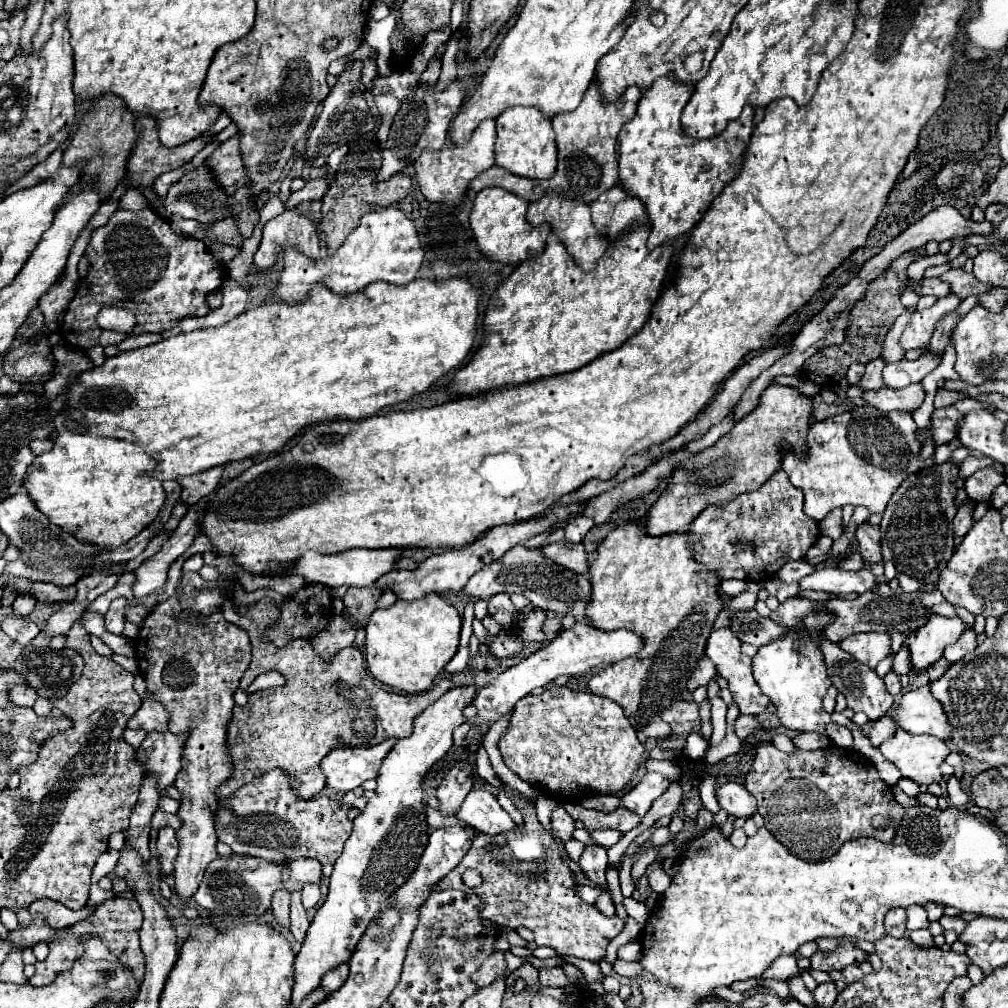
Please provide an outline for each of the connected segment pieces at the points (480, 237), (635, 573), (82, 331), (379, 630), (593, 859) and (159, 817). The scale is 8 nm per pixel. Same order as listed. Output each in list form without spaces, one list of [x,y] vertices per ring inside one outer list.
[[[483,188],[473,202],[473,212],[469,216],[473,236],[479,244],[479,250],[497,262],[505,264],[519,264],[523,260],[529,260],[529,256],[535,256],[543,250],[543,244],[547,240],[547,234],[551,232],[551,226],[547,222],[539,226],[531,226],[525,218],[529,202],[521,196],[515,196],[513,192],[505,188]]]
[[[625,524],[609,532],[609,536],[599,544],[597,558],[591,562],[589,568],[591,600],[585,608],[589,624],[597,630],[627,628],[637,636],[643,636],[641,652],[599,670],[589,680],[589,690],[621,704],[631,726],[649,738],[667,738],[671,734],[671,726],[661,720],[661,712],[669,708],[671,702],[679,698],[681,692],[687,688],[687,680],[703,656],[713,622],[723,608],[723,602],[717,594],[719,578],[715,578],[713,572],[707,572],[703,564],[693,560],[691,552],[687,550],[687,542],[687,534],[649,536],[643,532],[641,526]]]
[[[145,206],[141,210],[115,210],[109,222],[101,228],[95,228],[91,232],[89,246],[85,250],[85,256],[89,260],[89,270],[87,276],[81,278],[79,290],[75,298],[71,300],[63,322],[59,326],[61,336],[75,348],[89,350],[93,346],[111,346],[119,344],[121,340],[127,338],[123,332],[111,332],[105,328],[97,326],[97,314],[105,306],[117,306],[117,308],[127,308],[135,314],[137,324],[133,328],[133,334],[143,334],[143,332],[163,332],[163,324],[173,324],[185,316],[205,316],[211,308],[207,306],[207,294],[217,290],[223,284],[225,278],[225,268],[217,258],[207,250],[207,246],[201,240],[195,238],[185,238],[179,236],[171,230],[169,222],[159,216],[151,206]]]
[[[427,594],[419,600],[397,600],[393,606],[375,610],[367,622],[365,658],[369,672],[403,692],[427,690],[433,678],[455,656],[459,646],[461,616],[455,606],[447,604],[439,594]]]
[[[587,844],[581,858],[579,858],[579,866],[581,870],[595,882],[599,882],[603,888],[607,888],[605,884],[605,870],[607,870],[607,852],[601,846],[595,844]]]
[[[157,810],[155,814],[153,814],[153,820],[151,820],[151,828],[153,830],[161,830],[161,828],[165,828],[165,826],[171,826],[171,828],[179,828],[179,818],[175,816],[175,814],[167,814],[167,812],[163,812],[163,810]]]

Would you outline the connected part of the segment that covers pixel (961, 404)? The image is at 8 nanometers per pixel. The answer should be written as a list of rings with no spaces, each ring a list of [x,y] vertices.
[[[963,398],[963,400],[957,400],[953,406],[955,406],[959,412],[969,412],[971,410],[980,409],[993,412],[996,409],[993,405],[977,402],[977,400],[973,400],[973,398]]]

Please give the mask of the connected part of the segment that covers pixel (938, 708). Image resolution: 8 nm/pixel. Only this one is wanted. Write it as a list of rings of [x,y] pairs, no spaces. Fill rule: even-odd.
[[[921,686],[917,690],[911,690],[911,692],[903,694],[899,704],[889,710],[889,716],[893,718],[893,722],[899,728],[903,728],[903,730],[907,730],[911,734],[931,734],[931,736],[935,736],[939,740],[949,740],[951,726],[947,724],[947,716],[943,712],[943,706],[931,696],[927,686]]]

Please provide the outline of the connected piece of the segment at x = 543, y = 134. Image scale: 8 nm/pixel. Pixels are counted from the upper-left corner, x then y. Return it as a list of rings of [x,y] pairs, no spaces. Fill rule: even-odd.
[[[511,106],[497,118],[497,144],[495,144],[497,164],[505,170],[525,176],[525,178],[551,178],[557,168],[557,144],[555,132],[551,128],[551,118],[547,118],[535,106]]]

